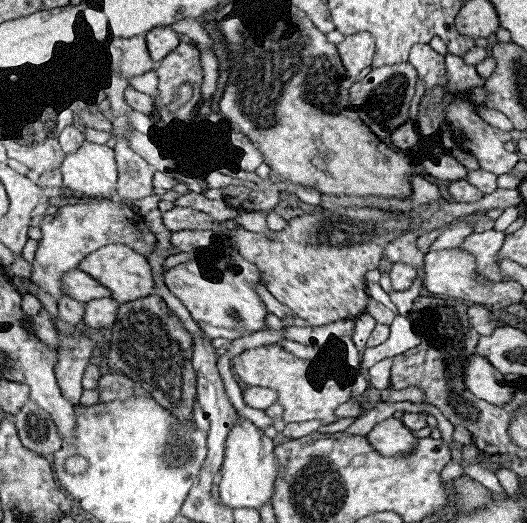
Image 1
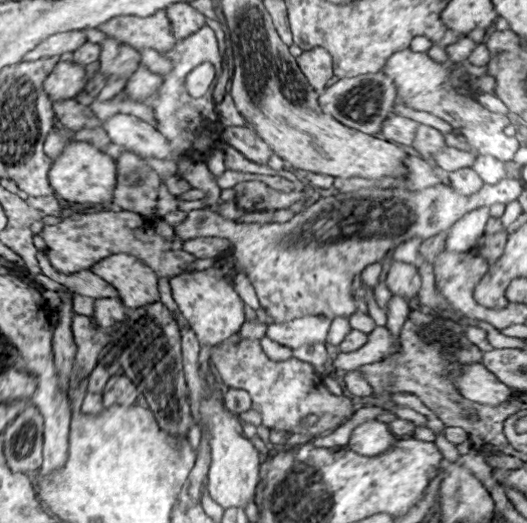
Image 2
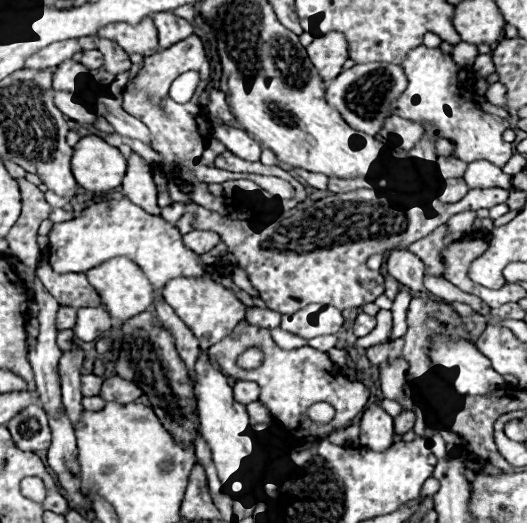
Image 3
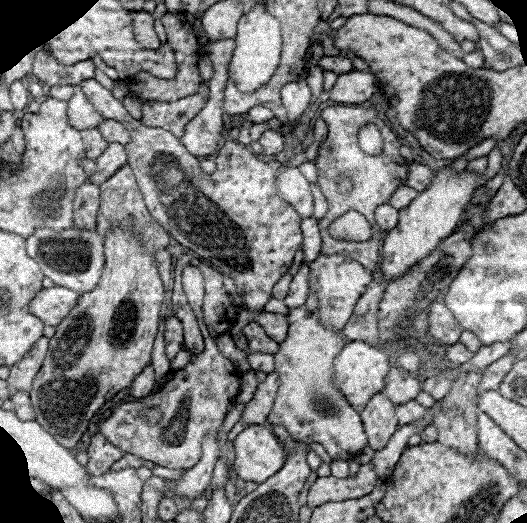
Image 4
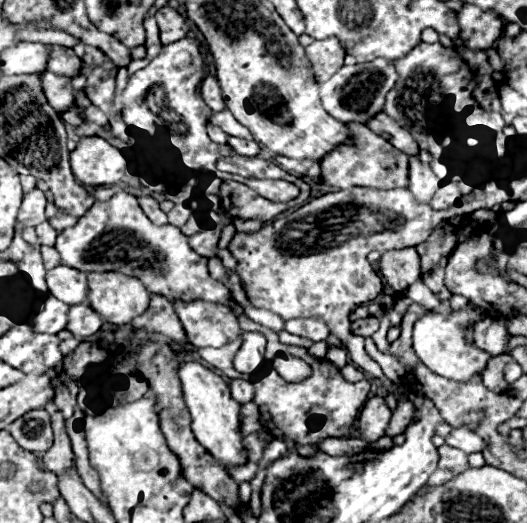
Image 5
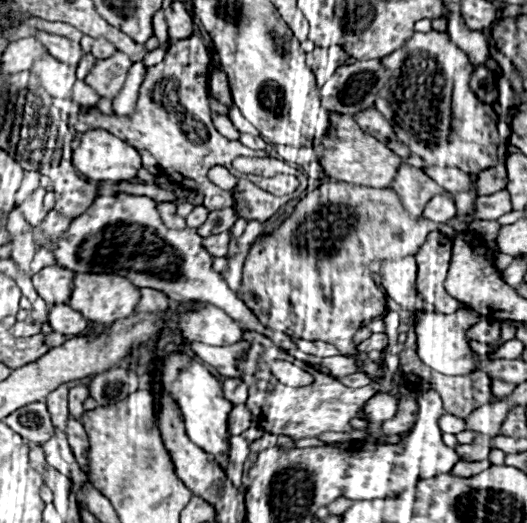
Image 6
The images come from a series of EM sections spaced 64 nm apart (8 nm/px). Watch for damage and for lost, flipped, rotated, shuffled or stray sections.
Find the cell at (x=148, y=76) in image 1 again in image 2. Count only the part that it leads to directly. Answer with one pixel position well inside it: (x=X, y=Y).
(x=158, y=65)

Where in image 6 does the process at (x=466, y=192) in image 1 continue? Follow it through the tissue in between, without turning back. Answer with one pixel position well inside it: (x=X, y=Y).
(x=439, y=210)

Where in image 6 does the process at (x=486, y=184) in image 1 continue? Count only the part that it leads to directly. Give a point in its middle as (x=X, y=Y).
(x=465, y=204)

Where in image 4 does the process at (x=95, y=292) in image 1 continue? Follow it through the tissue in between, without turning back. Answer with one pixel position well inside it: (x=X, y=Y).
(x=379, y=421)

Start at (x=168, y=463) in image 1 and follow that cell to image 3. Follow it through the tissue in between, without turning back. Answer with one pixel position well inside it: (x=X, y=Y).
(x=123, y=452)

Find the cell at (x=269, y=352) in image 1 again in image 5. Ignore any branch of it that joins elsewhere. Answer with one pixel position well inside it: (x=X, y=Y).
(x=285, y=408)

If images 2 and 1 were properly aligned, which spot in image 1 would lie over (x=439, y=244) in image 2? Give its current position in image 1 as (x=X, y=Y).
(x=432, y=244)

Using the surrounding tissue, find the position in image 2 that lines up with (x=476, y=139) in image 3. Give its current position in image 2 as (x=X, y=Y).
(x=481, y=131)

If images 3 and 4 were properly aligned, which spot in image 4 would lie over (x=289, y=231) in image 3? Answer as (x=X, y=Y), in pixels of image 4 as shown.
(x=224, y=254)

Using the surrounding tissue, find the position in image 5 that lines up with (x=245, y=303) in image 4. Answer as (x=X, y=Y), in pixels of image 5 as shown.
(x=236, y=225)

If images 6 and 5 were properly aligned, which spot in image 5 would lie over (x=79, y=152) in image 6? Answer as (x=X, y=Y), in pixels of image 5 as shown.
(x=73, y=156)

